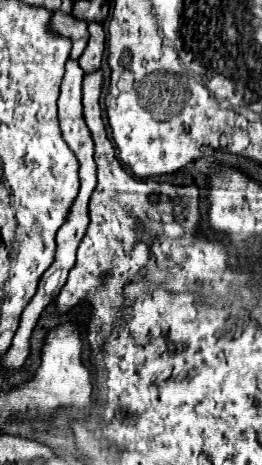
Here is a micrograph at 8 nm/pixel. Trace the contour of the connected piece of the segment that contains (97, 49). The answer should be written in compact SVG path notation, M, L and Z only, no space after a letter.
M96 22L88 24L88 32L90 32L88 46L86 46L84 54L78 58L78 64L80 64L80 68L82 68L86 74L100 68L102 54L104 54L104 40L106 40L102 26L96 24Z

